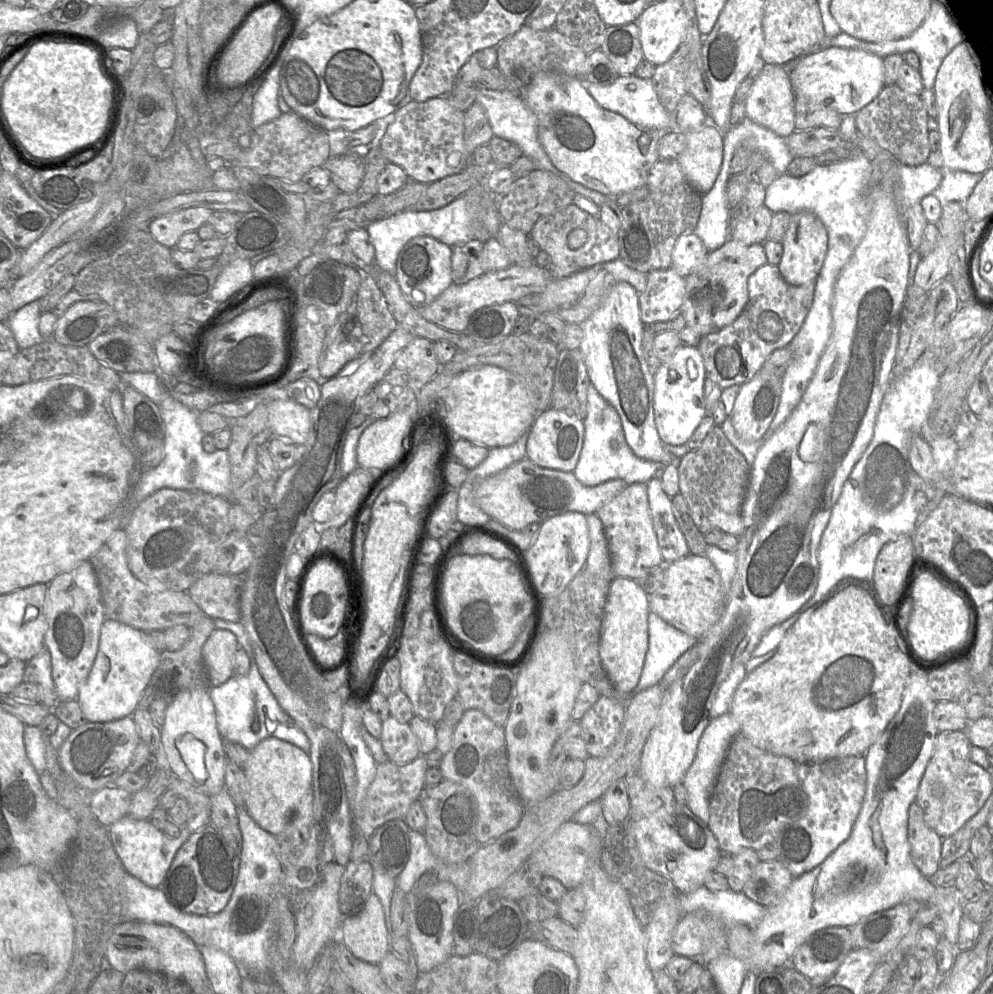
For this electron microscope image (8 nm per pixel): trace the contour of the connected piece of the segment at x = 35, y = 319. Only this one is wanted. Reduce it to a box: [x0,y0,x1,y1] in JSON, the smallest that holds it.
[7,300,45,349]

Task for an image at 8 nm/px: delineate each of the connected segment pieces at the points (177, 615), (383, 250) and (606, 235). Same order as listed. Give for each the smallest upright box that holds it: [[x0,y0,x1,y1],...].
[[89,528,206,632],[366,194,473,275],[528,203,619,279]]

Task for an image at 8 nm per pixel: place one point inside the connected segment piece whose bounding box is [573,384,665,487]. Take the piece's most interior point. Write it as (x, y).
(605, 455)

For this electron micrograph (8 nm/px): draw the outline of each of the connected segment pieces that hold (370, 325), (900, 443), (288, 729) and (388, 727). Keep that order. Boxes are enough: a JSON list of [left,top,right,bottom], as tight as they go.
[[352,268,398,367],[752,352,959,658],[209,619,310,753],[379,716,421,765]]

